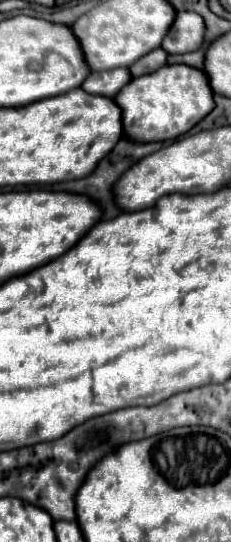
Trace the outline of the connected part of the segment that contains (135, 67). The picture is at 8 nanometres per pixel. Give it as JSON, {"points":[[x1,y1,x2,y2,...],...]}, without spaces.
{"points":[[162,48,152,50,150,54,142,56,138,62,134,62,132,66,128,66,128,70,130,70,132,78,150,74,150,72,154,72,154,70,158,70,158,68,162,68,162,66,166,64,166,56,168,56,168,54,166,54]]}

